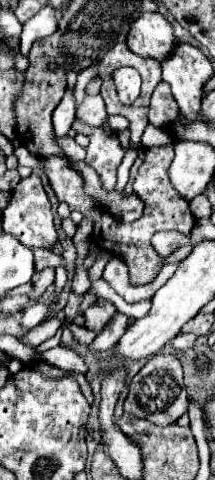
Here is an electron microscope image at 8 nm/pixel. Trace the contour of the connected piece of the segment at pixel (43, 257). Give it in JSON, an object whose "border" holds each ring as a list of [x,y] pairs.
{"border":[[[32,249],[34,251],[34,259],[36,259],[36,271],[42,271],[46,267],[64,267],[64,257],[56,255],[54,251],[46,251],[46,249]]]}

